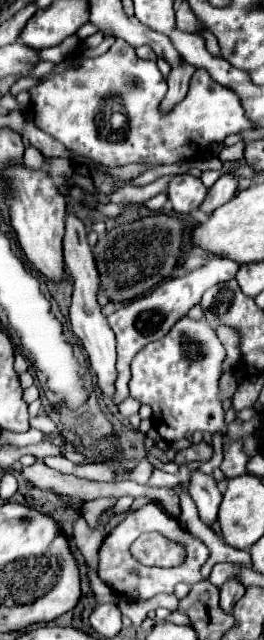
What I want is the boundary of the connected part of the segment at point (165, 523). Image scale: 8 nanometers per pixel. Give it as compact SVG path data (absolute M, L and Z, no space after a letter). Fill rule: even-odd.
M148 502L146 506L142 506L140 510L132 512L130 516L126 516L126 520L122 524L118 524L104 540L102 548L100 548L100 570L98 570L98 576L120 596L124 596L126 600L146 600L146 598L152 598L160 592L164 594L172 594L174 592L174 586L178 582L186 582L186 584L196 584L196 582L202 582L204 576L200 574L200 568L202 564L208 560L210 556L210 550L206 548L206 544L196 538L194 534L190 534L188 530L184 530L180 526L180 522L172 516L168 516L158 504L152 504ZM144 532L158 532L162 534L164 538L184 546L186 550L186 560L182 562L182 566L176 566L176 568L150 568L150 566L142 566L138 564L132 556L130 556L130 544Z

